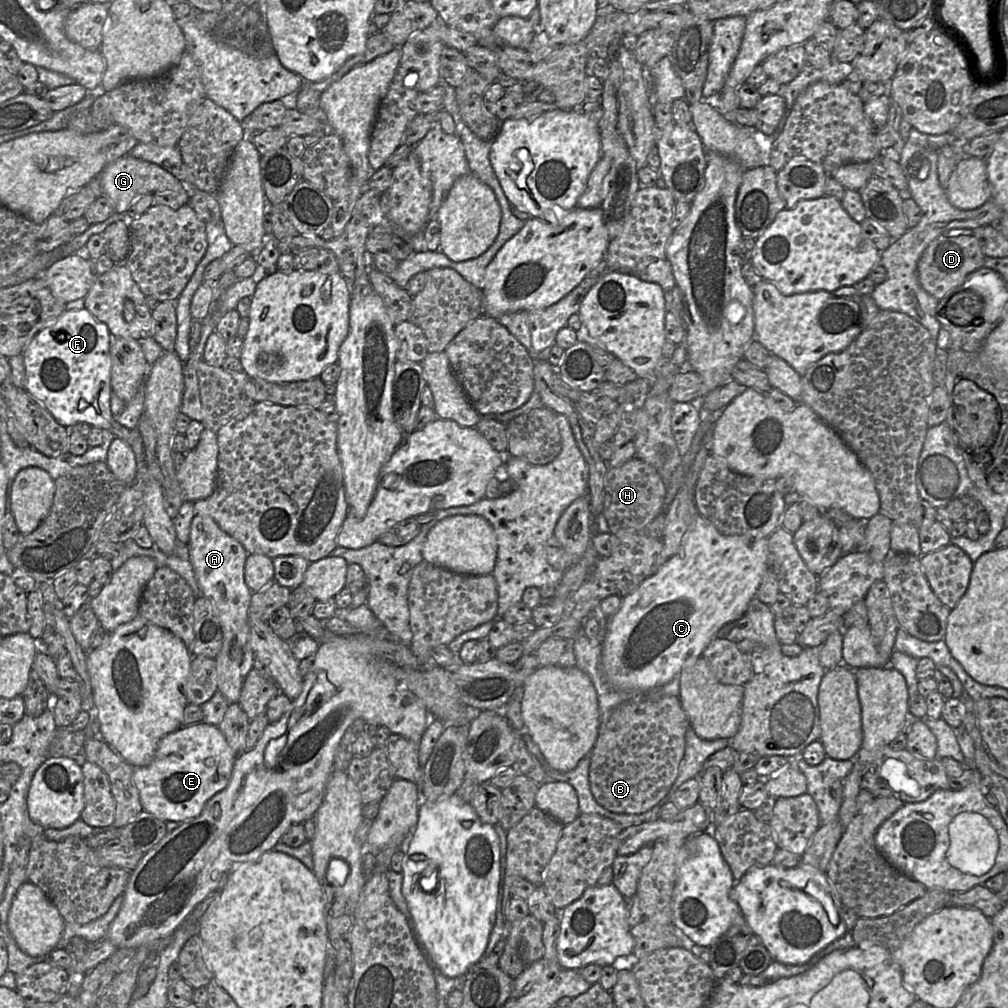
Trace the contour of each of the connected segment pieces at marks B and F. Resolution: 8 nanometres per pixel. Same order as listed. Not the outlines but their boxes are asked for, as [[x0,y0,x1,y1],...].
[[589,696,690,814],[23,308,147,481]]

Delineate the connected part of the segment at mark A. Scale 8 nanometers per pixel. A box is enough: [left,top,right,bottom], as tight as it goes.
[188,514,254,704]

